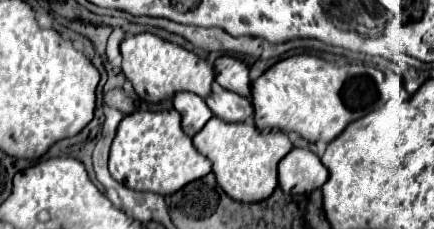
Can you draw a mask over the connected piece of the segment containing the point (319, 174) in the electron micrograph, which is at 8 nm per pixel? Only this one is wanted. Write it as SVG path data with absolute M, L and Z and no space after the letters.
M291 149L279 163L279 187L285 193L311 193L327 181L327 167L309 149Z

